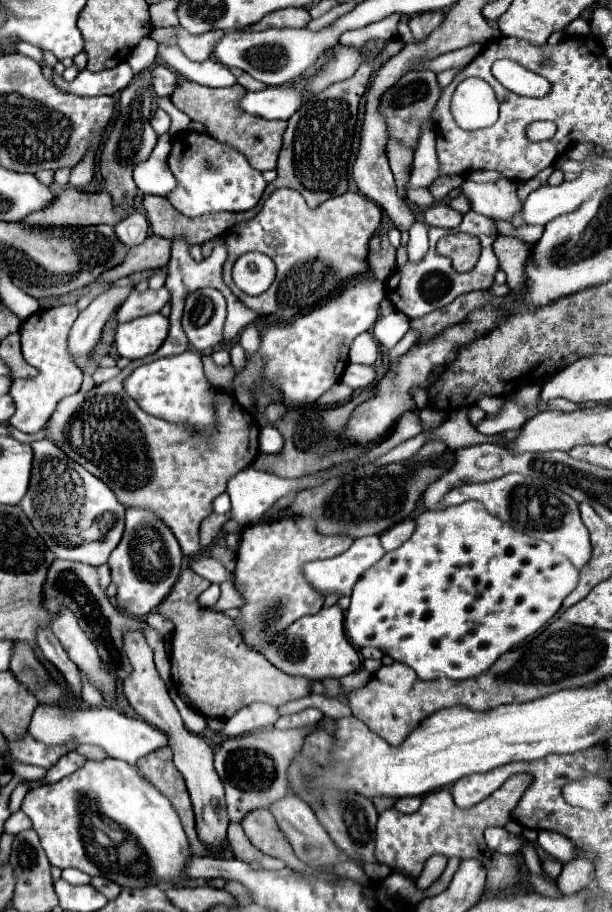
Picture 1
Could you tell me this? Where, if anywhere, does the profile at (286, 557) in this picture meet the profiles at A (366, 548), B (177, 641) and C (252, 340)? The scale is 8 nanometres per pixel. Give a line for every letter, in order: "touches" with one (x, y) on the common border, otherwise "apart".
A: touches (321, 559)
B: touches (243, 639)
C: apart

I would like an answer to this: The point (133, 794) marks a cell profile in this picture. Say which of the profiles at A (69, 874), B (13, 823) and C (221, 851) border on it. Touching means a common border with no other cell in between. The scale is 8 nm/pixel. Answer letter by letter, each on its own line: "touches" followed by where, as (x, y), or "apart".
A: touches (78, 869)
B: touches (27, 816)
C: touches (171, 804)

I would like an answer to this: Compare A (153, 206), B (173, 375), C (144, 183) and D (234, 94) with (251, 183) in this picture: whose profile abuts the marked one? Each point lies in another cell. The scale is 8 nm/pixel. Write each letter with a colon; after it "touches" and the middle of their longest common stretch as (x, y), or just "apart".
A: touches (206, 214)
B: apart
C: touches (170, 168)
D: touches (236, 151)

